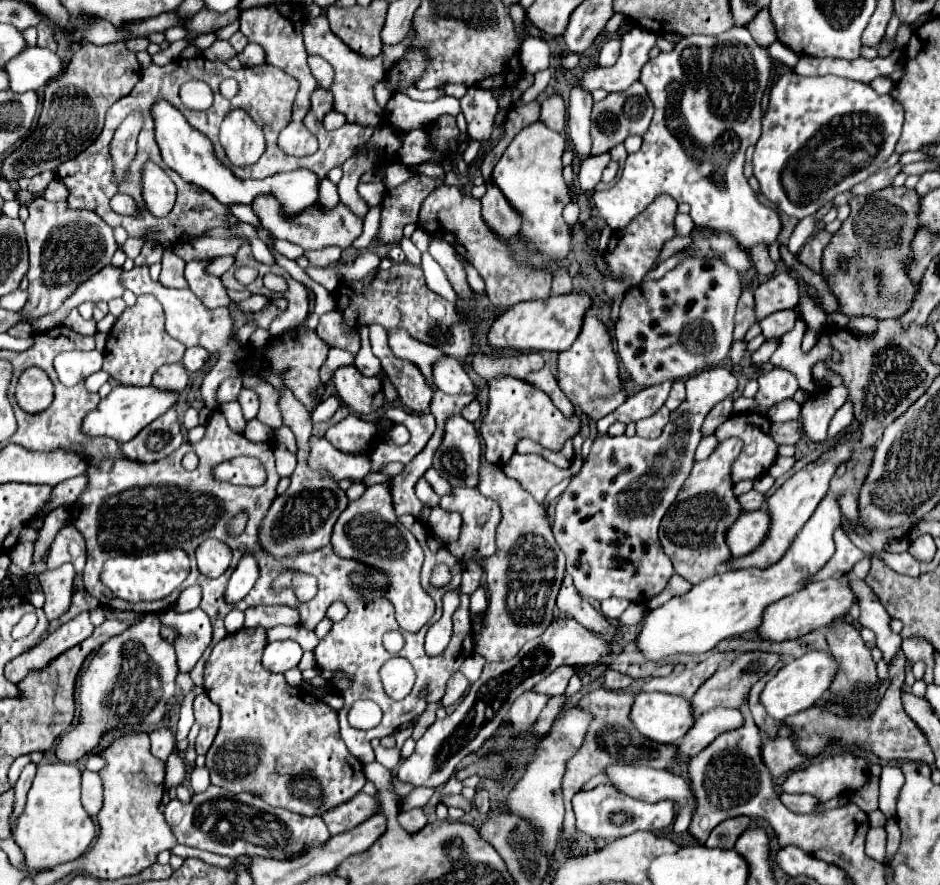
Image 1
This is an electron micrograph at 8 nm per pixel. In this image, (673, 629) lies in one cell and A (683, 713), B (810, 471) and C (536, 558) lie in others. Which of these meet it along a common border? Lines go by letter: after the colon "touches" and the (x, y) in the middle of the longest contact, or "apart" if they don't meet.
A: apart
B: touches (789, 545)
C: apart

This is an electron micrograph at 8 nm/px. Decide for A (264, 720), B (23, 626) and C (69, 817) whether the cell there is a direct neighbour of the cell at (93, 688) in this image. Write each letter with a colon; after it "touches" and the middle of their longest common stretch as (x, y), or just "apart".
A: apart
B: apart
C: touches (64, 762)

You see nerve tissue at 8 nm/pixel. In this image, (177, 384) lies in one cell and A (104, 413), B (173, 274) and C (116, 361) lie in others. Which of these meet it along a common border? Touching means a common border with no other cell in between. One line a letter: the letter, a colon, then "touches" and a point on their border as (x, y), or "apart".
A: touches (164, 390)
B: apart
C: touches (162, 366)

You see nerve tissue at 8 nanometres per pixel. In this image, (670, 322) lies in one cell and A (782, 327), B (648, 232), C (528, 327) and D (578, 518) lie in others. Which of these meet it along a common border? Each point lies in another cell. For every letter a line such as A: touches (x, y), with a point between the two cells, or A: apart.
A: apart
B: touches (623, 299)
C: apart
D: touches (704, 370)

